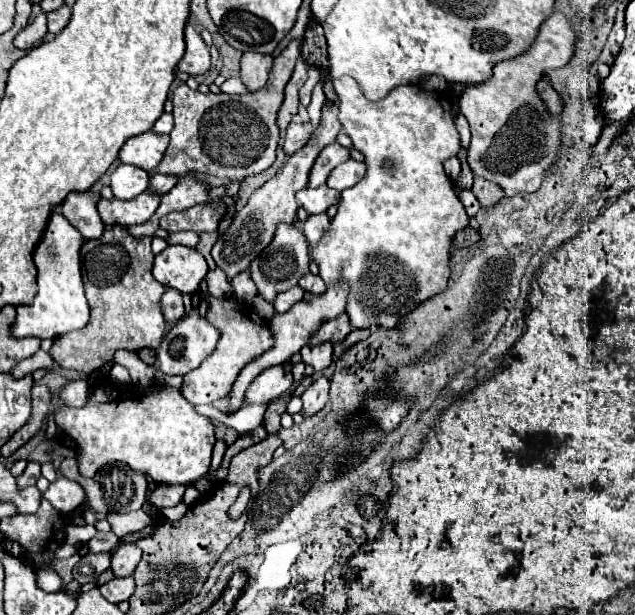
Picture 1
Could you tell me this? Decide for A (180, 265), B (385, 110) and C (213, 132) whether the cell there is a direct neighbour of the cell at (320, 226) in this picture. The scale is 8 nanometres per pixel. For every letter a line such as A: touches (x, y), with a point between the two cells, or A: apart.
A: apart
B: touches (322, 236)
C: apart

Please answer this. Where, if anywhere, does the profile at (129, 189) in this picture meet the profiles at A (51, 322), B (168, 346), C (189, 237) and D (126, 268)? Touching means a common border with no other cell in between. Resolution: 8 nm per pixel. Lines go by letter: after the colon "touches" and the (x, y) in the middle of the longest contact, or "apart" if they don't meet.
A: apart
B: apart
C: apart
D: apart

